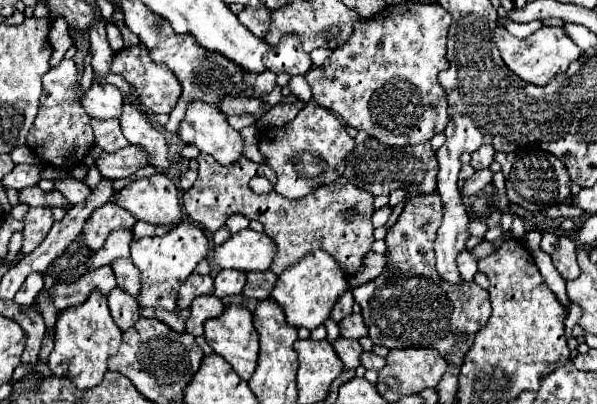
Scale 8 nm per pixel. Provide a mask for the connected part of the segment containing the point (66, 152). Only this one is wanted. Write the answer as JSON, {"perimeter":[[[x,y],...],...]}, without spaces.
{"perimeter":[[[61,60],[57,68],[51,68],[43,76],[43,94],[39,104],[39,114],[27,134],[27,146],[43,158],[53,168],[71,170],[83,158],[87,156],[89,148],[95,144],[93,130],[91,130],[91,118],[81,106],[81,86],[77,82],[77,68],[73,60]]]}

